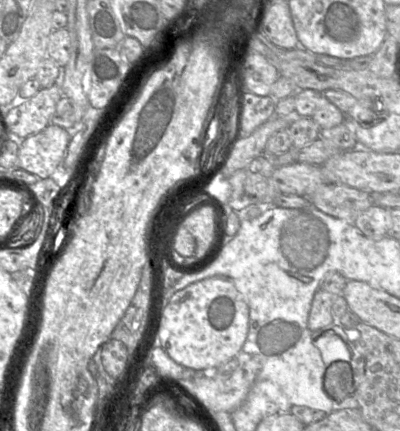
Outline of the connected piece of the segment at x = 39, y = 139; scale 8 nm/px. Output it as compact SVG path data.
M49 124L41 132L20 140L17 167L38 176L40 179L57 176L58 166L65 156L69 142L70 131L60 126Z

